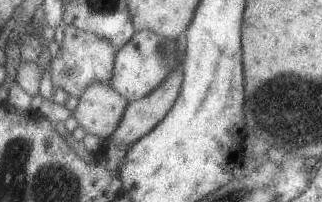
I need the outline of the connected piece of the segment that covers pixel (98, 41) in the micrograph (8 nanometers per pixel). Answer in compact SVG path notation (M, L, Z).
M66 24L62 32L62 44L56 57L50 62L49 73L53 87L62 88L68 95L78 98L91 82L109 83L116 53L114 46L104 38L79 30L73 25Z

